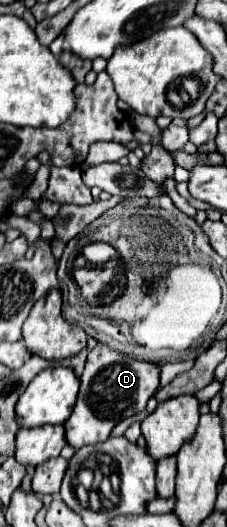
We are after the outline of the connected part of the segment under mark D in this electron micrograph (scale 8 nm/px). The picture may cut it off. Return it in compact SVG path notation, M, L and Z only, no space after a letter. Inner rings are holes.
M97 344L93 350L89 350L87 364L81 374L79 398L77 398L71 418L65 422L67 444L79 450L87 444L103 442L109 438L117 422L137 412L143 412L149 398L159 388L159 370L161 366L155 362L137 360L133 356L115 352L105 344Z

